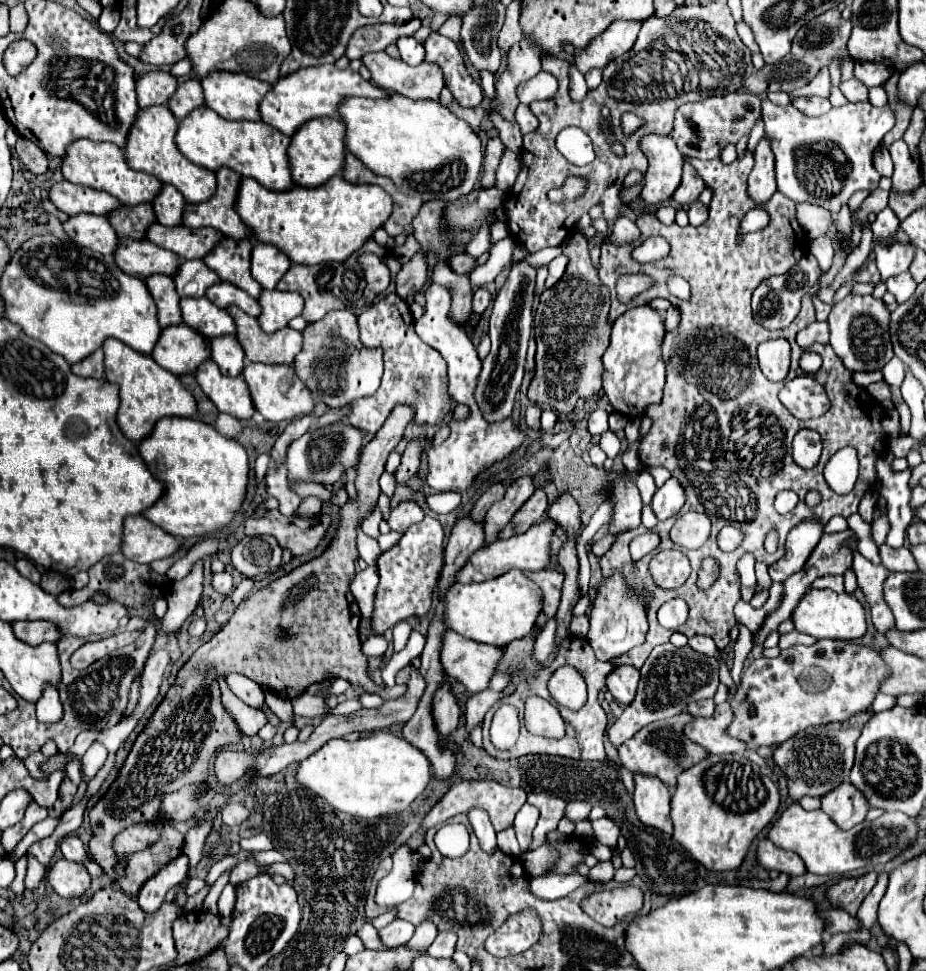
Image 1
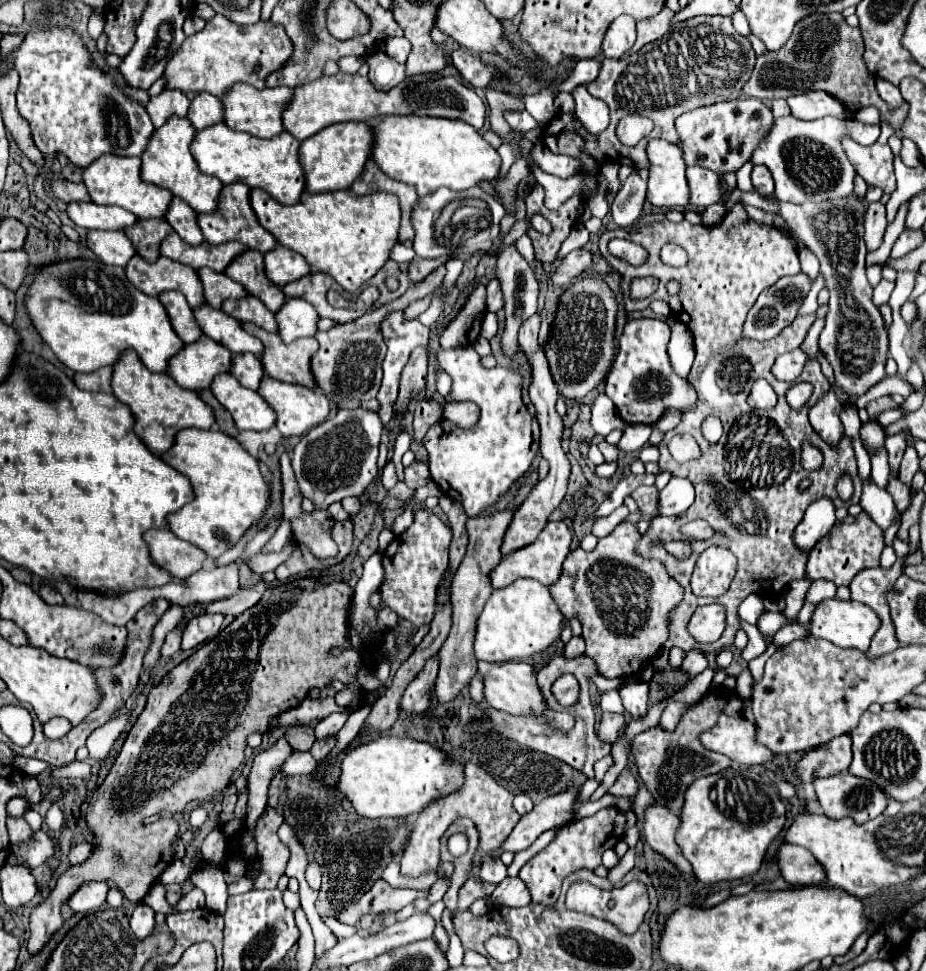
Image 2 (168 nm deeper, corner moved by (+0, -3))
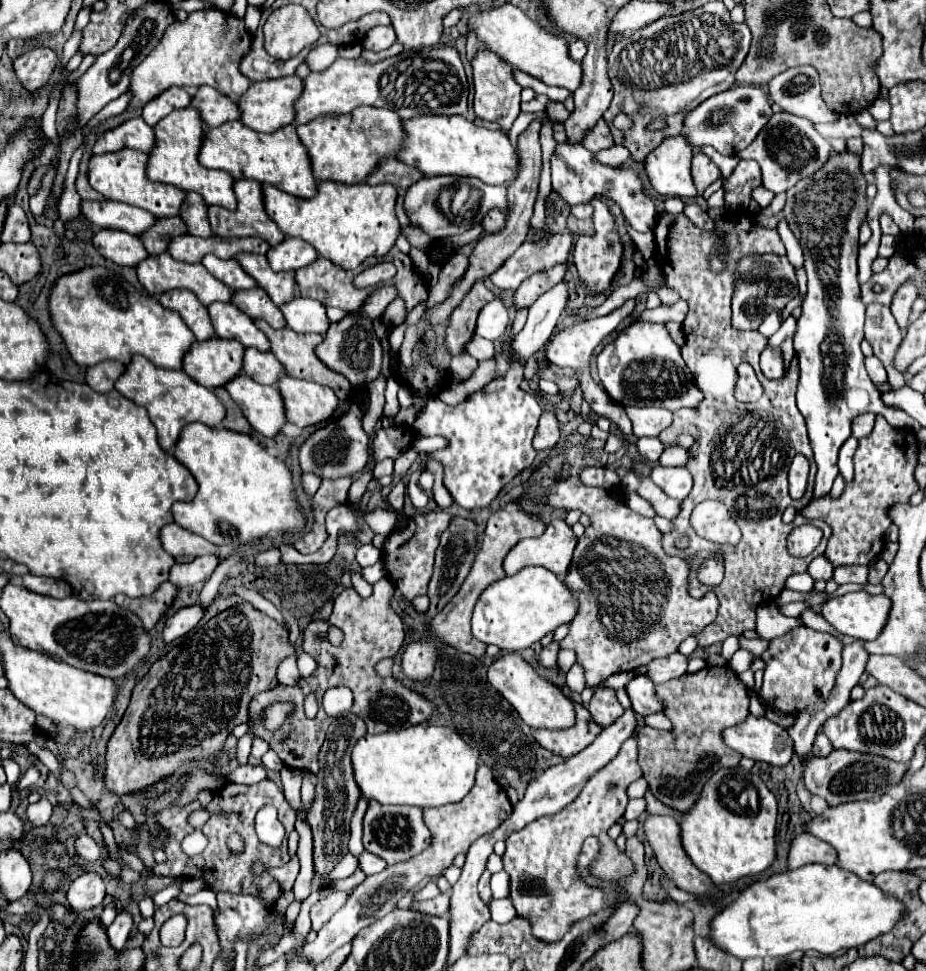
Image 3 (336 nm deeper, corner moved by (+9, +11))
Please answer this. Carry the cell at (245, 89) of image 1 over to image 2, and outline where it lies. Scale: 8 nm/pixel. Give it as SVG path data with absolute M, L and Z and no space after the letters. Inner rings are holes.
M235 84L225 96L223 96L223 108L225 108L225 124L231 130L247 132L257 138L273 138L281 134L283 128L283 110L287 108L287 102L293 96L293 88L263 88L257 90L247 84Z

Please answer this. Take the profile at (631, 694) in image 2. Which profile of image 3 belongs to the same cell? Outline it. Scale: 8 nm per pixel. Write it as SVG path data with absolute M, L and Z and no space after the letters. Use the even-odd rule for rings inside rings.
M634 676L628 682L626 692L630 696L632 710L638 712L640 716L650 716L650 714L656 714L662 710L662 704L654 692L654 684L648 676Z

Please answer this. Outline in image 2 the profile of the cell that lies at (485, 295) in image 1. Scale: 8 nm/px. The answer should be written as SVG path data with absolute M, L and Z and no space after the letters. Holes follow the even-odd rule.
M491 280L487 284L487 310L497 312L503 308L503 294L499 292L499 280Z

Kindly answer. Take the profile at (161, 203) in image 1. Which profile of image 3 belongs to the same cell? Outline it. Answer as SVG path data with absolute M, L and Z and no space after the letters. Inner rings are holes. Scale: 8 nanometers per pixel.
M186 192L186 198L180 208L180 218L192 236L202 236L202 238L212 236L208 218L206 218L206 204L202 202L200 194Z

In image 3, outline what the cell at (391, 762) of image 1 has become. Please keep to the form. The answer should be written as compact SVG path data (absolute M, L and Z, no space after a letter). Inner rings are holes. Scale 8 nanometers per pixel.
M416 724L404 730L364 734L352 750L354 780L368 800L418 808L460 802L474 786L478 752L446 726Z

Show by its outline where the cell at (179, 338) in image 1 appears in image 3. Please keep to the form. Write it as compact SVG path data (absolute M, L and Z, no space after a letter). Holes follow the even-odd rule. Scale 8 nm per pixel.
M208 338L204 342L194 342L186 352L182 370L198 384L206 388L224 386L242 370L244 346L234 340Z

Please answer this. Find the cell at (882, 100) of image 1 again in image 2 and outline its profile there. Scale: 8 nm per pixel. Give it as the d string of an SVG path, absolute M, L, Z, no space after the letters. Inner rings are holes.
M869 106L869 108L859 110L859 112L855 114L855 120L863 122L863 124L879 124L881 116L879 116L879 110L875 110L873 106Z

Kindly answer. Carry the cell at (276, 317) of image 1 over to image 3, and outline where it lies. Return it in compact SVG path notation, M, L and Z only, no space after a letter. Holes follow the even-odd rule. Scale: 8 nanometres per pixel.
M296 296L290 302L280 306L286 326L294 332L318 332L324 334L328 330L328 318L322 304L314 302L312 298Z

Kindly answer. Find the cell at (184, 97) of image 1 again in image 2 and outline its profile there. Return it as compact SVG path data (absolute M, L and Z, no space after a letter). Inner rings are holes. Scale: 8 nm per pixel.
M201 92L193 98L191 106L189 106L189 114L187 118L191 120L191 124L197 128L197 130L203 130L207 126L215 126L219 122L223 122L223 106L221 106L221 100L207 94L207 92Z

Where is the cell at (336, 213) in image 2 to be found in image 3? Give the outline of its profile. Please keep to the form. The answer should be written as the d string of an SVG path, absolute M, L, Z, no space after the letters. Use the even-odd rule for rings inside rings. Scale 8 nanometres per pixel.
M318 182L318 190L312 198L294 198L288 192L276 190L270 184L262 184L262 194L264 194L264 208L266 214L278 224L278 228L286 236L296 236L302 238L304 242L312 244L316 252L336 266L344 270L354 270L358 268L366 258L370 256L384 256L396 242L396 236L400 234L400 224L394 214L394 204L396 204L396 190L390 184L338 184L338 182Z

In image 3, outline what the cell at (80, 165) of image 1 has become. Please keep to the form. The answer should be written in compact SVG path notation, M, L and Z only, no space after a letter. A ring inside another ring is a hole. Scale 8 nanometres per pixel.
M118 150L110 154L94 154L88 162L88 182L96 192L100 192L108 200L122 200L130 206L144 208L156 218L158 216L178 216L180 204L184 200L184 190L170 186L170 184L148 180L144 172L146 158L148 156L138 150Z

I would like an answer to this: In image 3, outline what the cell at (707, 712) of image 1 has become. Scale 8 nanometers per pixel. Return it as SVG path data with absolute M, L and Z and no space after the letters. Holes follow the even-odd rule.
M658 712L658 714L650 714L648 718L644 718L644 722L646 722L648 726L652 726L652 728L670 730L670 722L668 722L668 718L666 718L662 712Z

